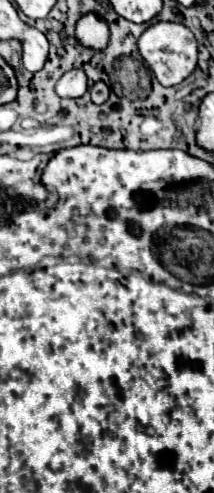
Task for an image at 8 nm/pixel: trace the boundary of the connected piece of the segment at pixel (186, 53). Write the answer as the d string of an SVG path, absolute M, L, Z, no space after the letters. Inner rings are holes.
M160 21L151 25L142 32L138 38L138 48L154 76L162 86L176 86L182 80L186 80L192 70L196 68L198 50L196 50L196 38L194 34L182 23Z

